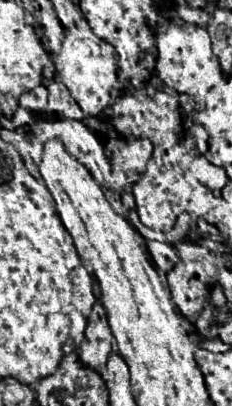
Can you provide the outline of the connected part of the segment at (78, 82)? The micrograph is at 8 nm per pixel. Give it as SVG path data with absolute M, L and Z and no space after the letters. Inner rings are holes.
M81 21L65 31L65 39L61 45L61 51L53 55L55 71L59 73L61 81L69 87L73 97L77 99L79 107L87 115L97 115L105 107L109 107L111 87L117 81L117 63L115 63L115 49L111 43L97 37L91 27Z

